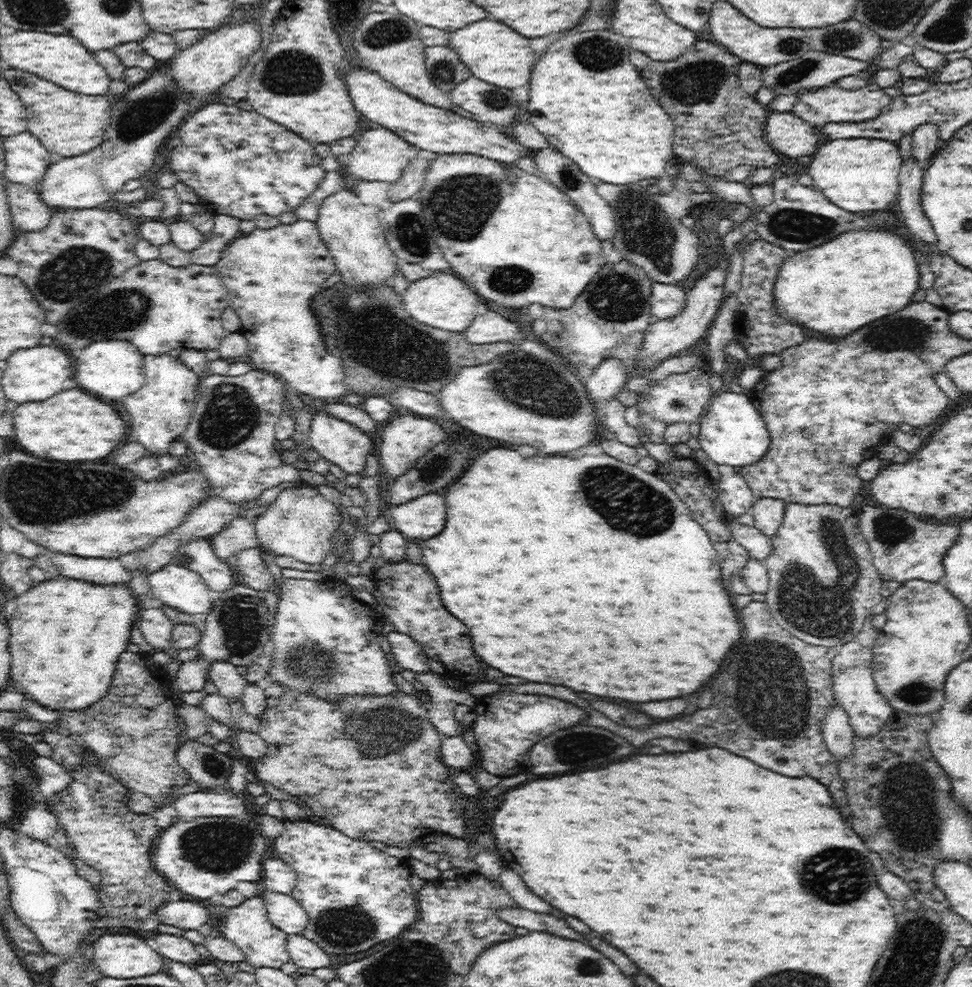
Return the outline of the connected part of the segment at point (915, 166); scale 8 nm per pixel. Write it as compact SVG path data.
M912 156L904 160L899 176L900 196L895 208L897 213L904 216L903 223L909 232L918 236L922 242L935 247L937 236L921 204L923 176L928 167L929 164L923 164Z

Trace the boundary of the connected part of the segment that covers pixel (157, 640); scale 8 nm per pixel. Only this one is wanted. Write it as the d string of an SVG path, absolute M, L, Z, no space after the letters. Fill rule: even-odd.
M151 607L140 614L140 630L156 651L172 647L173 623L160 607Z

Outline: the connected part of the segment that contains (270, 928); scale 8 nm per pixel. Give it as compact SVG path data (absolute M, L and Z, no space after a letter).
M258 894L238 906L231 907L217 933L231 940L244 953L245 960L257 967L280 968L291 960L286 941L289 935L268 920L264 896Z

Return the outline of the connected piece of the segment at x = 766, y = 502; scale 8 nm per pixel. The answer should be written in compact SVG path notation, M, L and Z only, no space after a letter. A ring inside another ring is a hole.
M774 497L757 499L750 510L755 520L754 526L766 536L774 536L782 524L786 504L786 501Z

